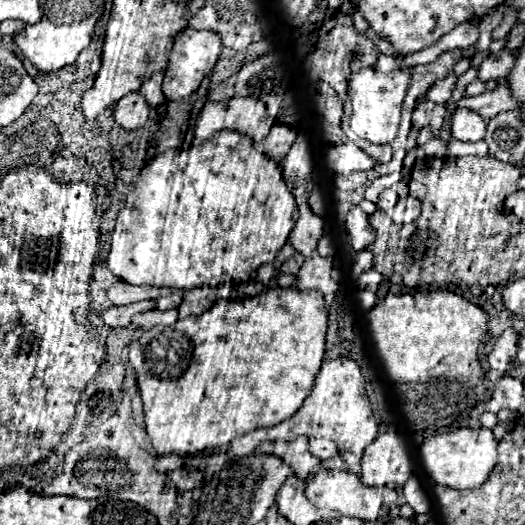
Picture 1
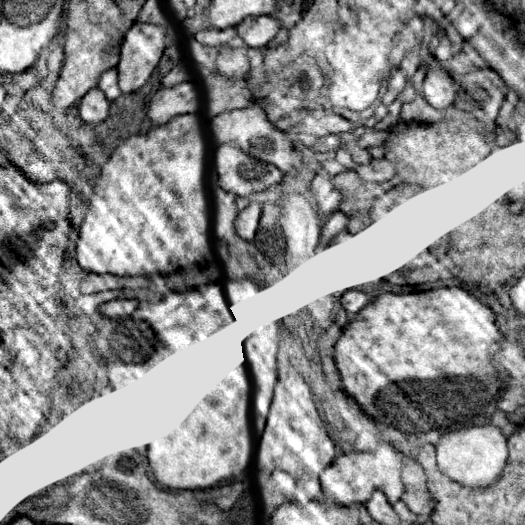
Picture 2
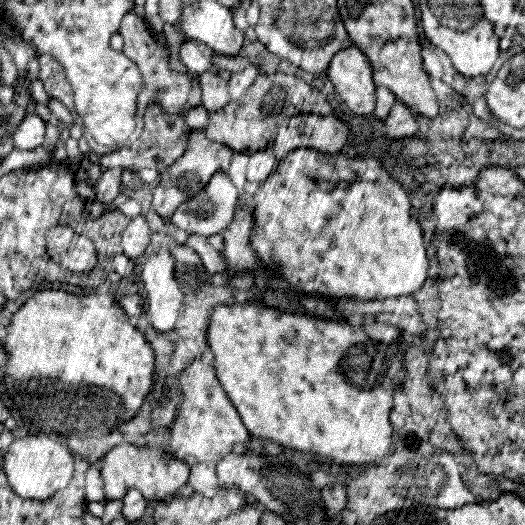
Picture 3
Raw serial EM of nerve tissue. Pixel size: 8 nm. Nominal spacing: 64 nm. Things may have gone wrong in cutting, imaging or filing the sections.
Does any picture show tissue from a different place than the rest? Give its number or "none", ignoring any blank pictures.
none

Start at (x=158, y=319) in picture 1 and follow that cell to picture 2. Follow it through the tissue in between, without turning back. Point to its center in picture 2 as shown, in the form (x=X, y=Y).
(x=120, y=308)

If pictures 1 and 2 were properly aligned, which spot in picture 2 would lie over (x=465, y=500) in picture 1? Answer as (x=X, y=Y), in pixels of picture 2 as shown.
(x=478, y=494)

